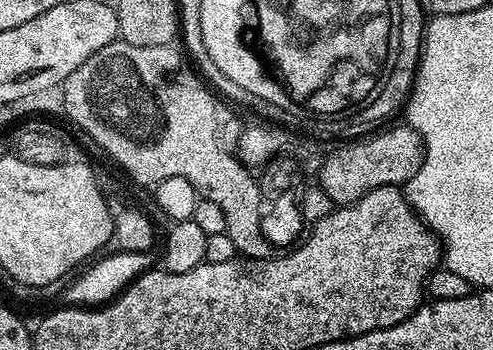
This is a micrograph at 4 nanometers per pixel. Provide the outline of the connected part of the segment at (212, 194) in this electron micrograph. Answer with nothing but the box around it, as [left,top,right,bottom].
[61,40,273,258]

